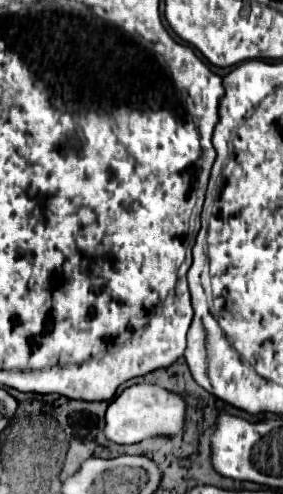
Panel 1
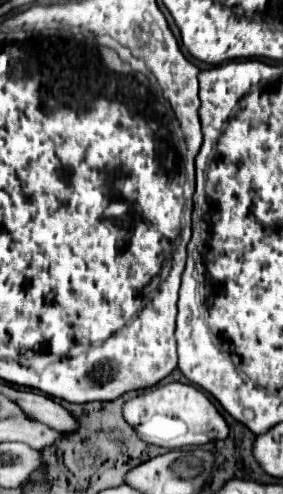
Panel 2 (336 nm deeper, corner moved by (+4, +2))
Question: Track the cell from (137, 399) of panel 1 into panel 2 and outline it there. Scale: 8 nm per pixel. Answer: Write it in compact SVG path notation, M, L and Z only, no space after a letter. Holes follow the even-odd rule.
M165 384L149 390L143 396L131 398L123 406L125 420L135 428L139 438L147 444L163 448L183 448L183 446L201 446L215 440L225 440L229 436L229 426L217 406L193 384Z

